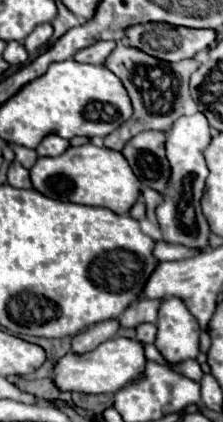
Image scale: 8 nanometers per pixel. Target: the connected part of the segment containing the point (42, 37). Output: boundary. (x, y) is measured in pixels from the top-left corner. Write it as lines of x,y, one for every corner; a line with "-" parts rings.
42,23
42,25
38,25
38,27
24,39
24,47
26,47
28,53
34,53
38,47
46,45
50,37
52,37
52,25
50,25
50,23

